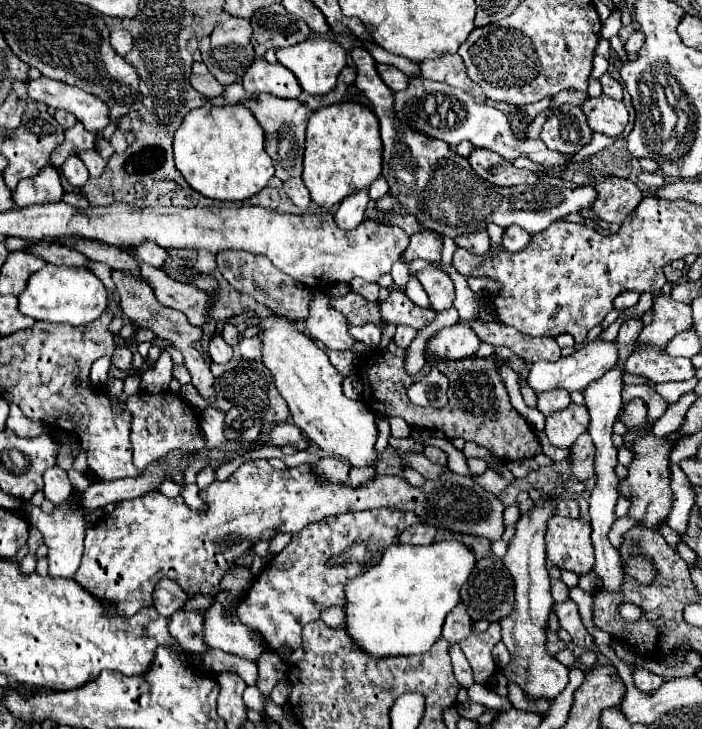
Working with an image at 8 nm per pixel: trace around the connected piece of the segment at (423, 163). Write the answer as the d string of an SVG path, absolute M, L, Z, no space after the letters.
M354 48L352 58L358 68L354 86L370 100L372 110L380 120L380 136L384 144L382 176L390 186L390 194L424 228L442 232L452 240L456 240L460 234L484 230L488 224L498 224L502 228L520 226L530 234L536 234L570 212L590 208L594 202L596 192L592 186L578 186L576 190L570 190L548 182L536 182L530 186L520 184L502 188L484 182L470 168L470 162L456 154L452 146L440 142L438 138L424 138L424 134L416 134L416 130L410 126L400 126L400 122L396 122L394 92L388 90L388 86L384 86L382 78L376 74L376 60L366 48Z

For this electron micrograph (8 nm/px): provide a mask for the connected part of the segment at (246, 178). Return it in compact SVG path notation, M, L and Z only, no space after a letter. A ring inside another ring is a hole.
M242 104L190 110L174 134L174 162L196 192L216 200L250 198L274 176L272 158L264 150L264 130Z

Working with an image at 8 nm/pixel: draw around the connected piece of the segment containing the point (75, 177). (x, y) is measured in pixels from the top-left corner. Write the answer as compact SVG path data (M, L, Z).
M78 156L68 158L68 162L64 162L64 166L62 166L62 172L64 172L66 180L68 180L72 186L76 186L76 188L82 188L82 186L88 182L88 178L90 178L86 166L82 164L82 160L80 160Z

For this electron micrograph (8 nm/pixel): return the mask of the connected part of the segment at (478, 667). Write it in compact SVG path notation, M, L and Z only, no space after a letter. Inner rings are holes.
M500 622L490 624L488 630L482 634L472 632L464 642L460 642L464 656L472 666L474 680L482 686L488 686L488 682L496 676L496 662L492 658L492 648L498 642L500 642Z

